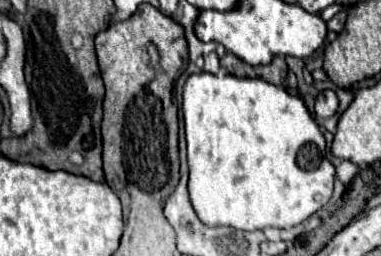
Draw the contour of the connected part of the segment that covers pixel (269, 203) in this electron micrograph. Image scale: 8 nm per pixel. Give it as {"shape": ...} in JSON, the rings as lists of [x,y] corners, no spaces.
{"shape":[[[194,73],[188,77],[186,85],[184,85],[184,99],[182,99],[182,113],[184,113],[184,123],[186,123],[186,141],[187,141],[187,162],[190,167],[190,181],[188,181],[188,191],[190,191],[190,201],[192,207],[198,215],[198,219],[210,227],[216,225],[226,225],[226,227],[234,227],[234,229],[242,229],[242,231],[256,231],[256,229],[264,229],[264,227],[278,227],[278,229],[290,229],[302,221],[306,221],[312,213],[316,213],[318,209],[322,209],[330,197],[332,197],[332,189],[334,189],[334,165],[330,163],[328,155],[326,155],[326,139],[320,131],[320,127],[316,125],[316,121],[312,119],[304,99],[300,95],[292,95],[288,93],[284,87],[280,85],[272,85],[268,81],[264,81],[262,77],[234,77],[234,75],[212,75],[212,73]]]}

